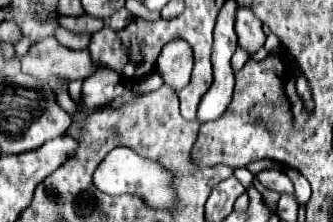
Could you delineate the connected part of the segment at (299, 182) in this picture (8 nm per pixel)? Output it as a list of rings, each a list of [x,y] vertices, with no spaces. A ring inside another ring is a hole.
[[[291,169],[291,171],[286,171],[286,173],[293,182],[298,205],[306,206],[311,195],[309,182],[298,171],[296,173],[295,170]]]

